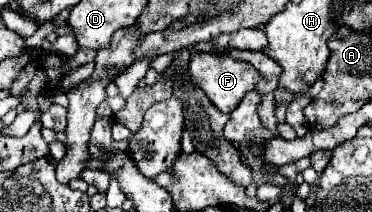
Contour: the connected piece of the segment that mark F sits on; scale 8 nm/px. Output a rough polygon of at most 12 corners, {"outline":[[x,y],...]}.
{"outline":[[191,52],[189,74],[221,112],[255,90],[251,64]]}

